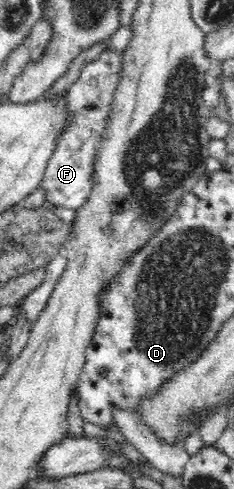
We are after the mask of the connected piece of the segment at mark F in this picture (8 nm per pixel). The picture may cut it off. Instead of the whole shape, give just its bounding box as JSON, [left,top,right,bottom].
[41,49,124,209]

